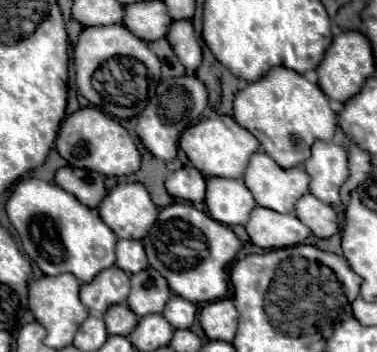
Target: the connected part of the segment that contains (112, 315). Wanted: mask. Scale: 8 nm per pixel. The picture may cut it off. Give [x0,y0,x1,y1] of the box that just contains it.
[104,304,138,336]

